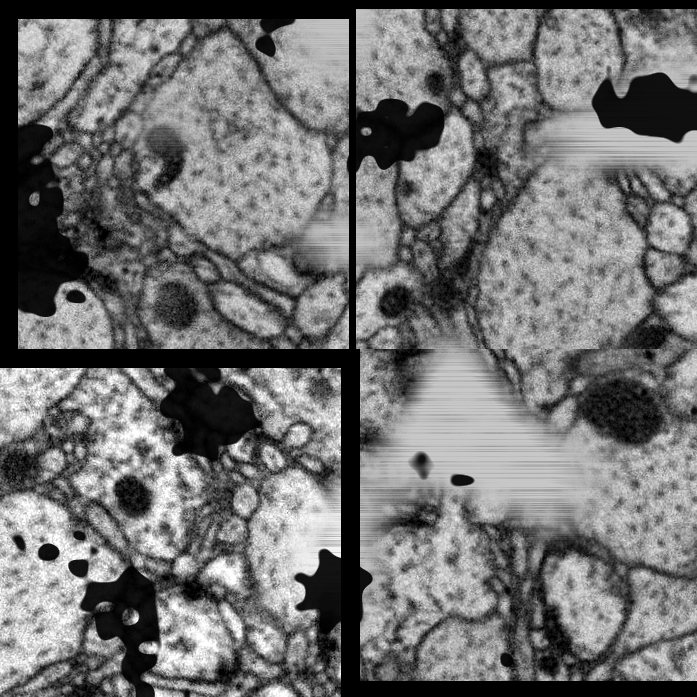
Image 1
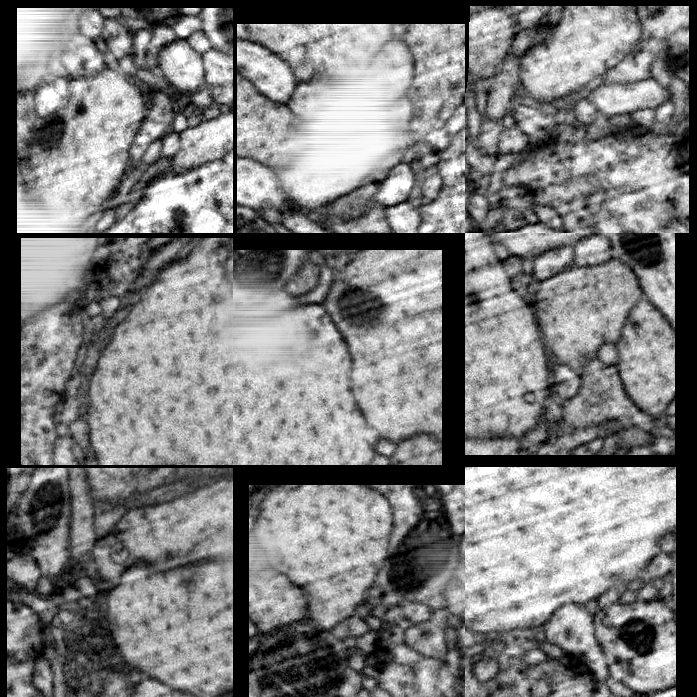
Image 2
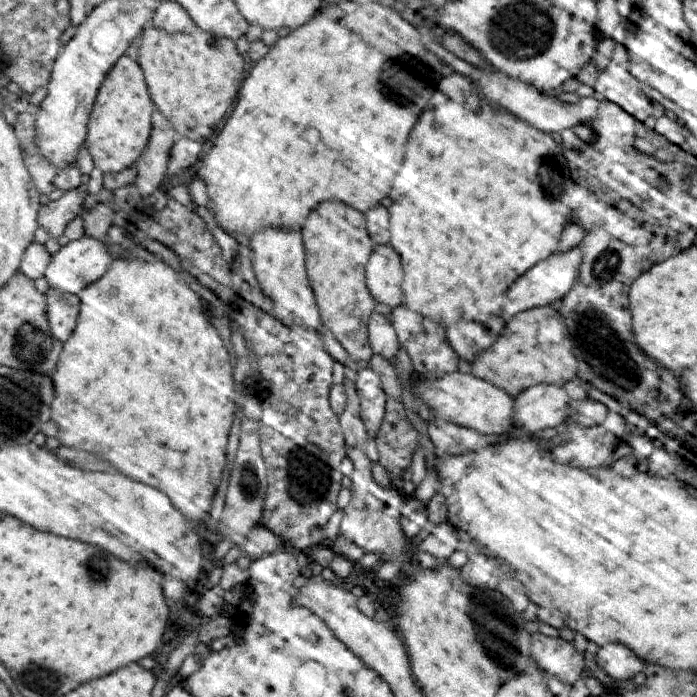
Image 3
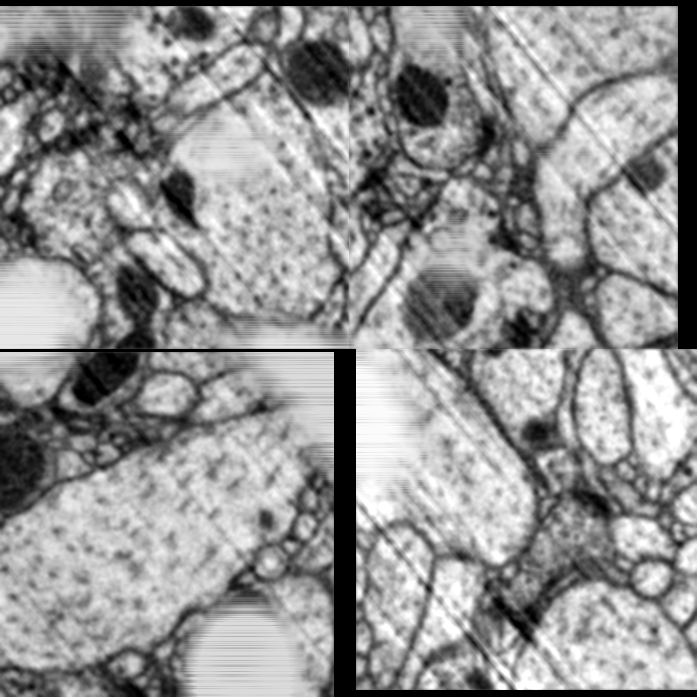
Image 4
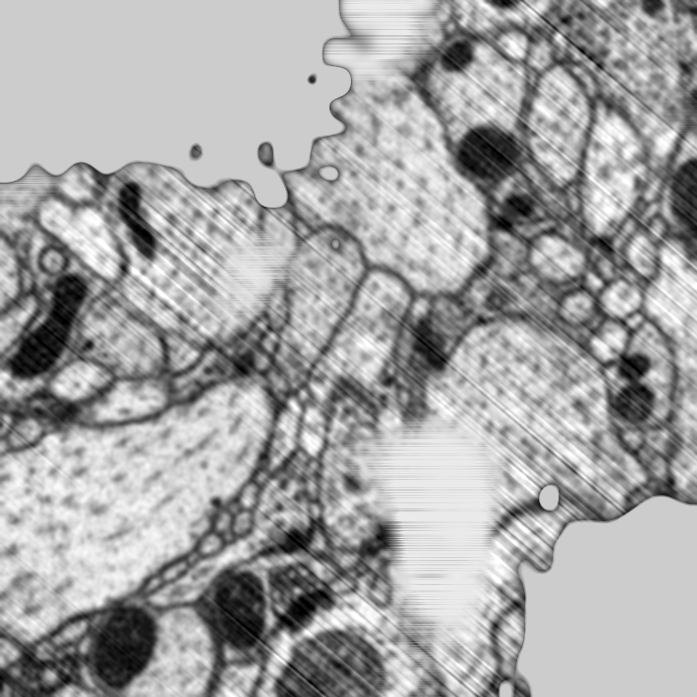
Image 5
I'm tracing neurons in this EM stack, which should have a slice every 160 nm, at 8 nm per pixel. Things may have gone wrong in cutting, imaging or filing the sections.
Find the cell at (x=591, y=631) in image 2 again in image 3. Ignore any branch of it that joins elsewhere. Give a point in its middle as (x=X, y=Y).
(x=617, y=660)

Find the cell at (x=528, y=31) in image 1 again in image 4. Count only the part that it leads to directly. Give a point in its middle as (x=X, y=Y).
(x=520, y=375)

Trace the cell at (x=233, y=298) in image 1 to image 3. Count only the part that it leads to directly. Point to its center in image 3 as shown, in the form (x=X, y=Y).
(x=552, y=279)

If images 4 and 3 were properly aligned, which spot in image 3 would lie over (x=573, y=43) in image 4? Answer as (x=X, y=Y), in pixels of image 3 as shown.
(x=157, y=437)

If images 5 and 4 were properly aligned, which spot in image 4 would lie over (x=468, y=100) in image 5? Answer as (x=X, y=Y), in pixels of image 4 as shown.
(x=506, y=391)

